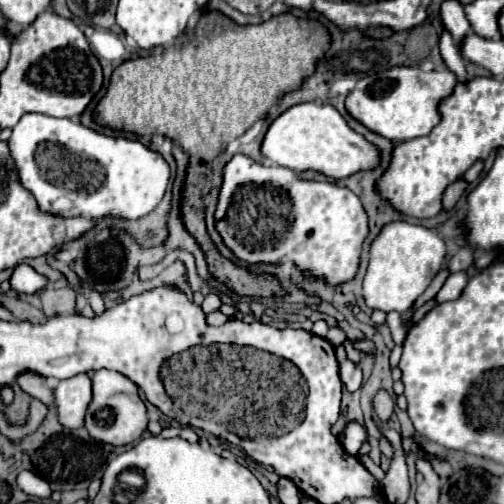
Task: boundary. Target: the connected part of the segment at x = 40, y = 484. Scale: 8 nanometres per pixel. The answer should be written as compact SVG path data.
M24 470L18 474L18 486L24 488L26 494L30 496L38 496L38 498L48 498L50 496L50 486L44 478L40 478L38 474L30 472L30 470Z

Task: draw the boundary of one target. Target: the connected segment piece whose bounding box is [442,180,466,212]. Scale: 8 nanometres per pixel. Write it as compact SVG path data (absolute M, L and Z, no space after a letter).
M458 180L458 182L454 182L452 186L446 188L444 198L442 198L442 202L444 202L444 212L450 212L450 210L456 206L456 202L458 202L460 196L464 194L464 190L466 190L466 182L464 182L464 180Z

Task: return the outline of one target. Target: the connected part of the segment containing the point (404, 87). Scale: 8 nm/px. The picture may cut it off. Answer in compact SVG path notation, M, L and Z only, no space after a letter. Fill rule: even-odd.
M394 66L386 72L358 80L356 88L346 96L346 110L368 130L392 142L404 142L432 132L440 122L438 102L452 92L456 82L456 74L448 68L424 72L418 66Z

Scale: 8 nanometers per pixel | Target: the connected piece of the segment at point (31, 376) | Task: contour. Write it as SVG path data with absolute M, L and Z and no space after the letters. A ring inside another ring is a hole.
M20 372L16 376L16 384L28 392L32 398L42 400L48 408L54 408L54 390L46 384L46 378L36 374L36 372Z

